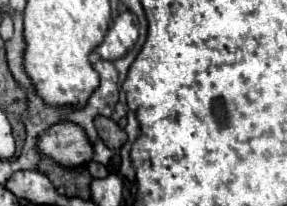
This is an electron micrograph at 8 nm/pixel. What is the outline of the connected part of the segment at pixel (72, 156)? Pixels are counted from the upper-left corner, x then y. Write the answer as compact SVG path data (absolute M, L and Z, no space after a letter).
M60 120L42 132L42 136L36 140L36 148L40 156L52 158L66 168L78 168L90 162L94 156L94 146L82 132L82 126L70 120Z

